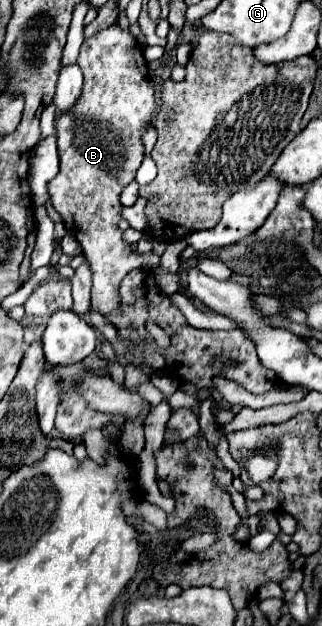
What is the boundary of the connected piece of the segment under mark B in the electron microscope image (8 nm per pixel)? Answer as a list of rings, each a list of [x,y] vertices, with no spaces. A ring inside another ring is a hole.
[[[113,24],[95,36],[85,38],[81,52],[79,52],[79,66],[83,70],[83,90],[77,98],[75,106],[67,110],[65,114],[59,114],[55,118],[55,136],[59,146],[59,160],[61,170],[57,178],[49,184],[51,204],[59,212],[67,234],[75,236],[77,242],[83,248],[83,254],[91,266],[93,274],[93,288],[91,288],[91,310],[99,312],[105,320],[109,316],[117,316],[121,312],[121,298],[119,298],[119,284],[125,278],[125,274],[133,268],[155,268],[159,266],[159,258],[151,256],[151,252],[141,254],[131,250],[131,246],[123,240],[123,230],[119,230],[121,210],[123,204],[119,200],[121,190],[135,180],[135,172],[143,162],[145,146],[143,146],[143,130],[149,122],[153,122],[155,114],[155,84],[149,78],[147,62],[143,58],[143,50],[133,42],[133,36],[129,32],[123,32],[119,24]]]

